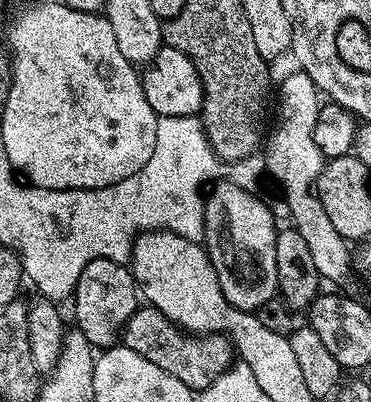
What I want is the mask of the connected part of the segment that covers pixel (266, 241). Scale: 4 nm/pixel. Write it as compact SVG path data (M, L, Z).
M223 179L212 186L213 191L206 196L204 219L206 253L212 261L213 270L219 279L220 290L229 305L237 310L256 312L263 303L272 300L277 293L278 272L276 270L275 239L278 228L270 209L257 197L255 193L241 186Z

